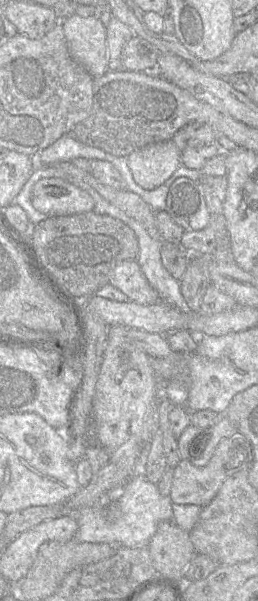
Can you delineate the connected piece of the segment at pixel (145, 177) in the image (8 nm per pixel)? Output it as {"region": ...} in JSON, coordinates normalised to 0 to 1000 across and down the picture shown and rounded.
{"region":[[[663,233],[578,240],[488,263],[519,301],[562,316],[628,308],[702,273],[702,255]]]}

